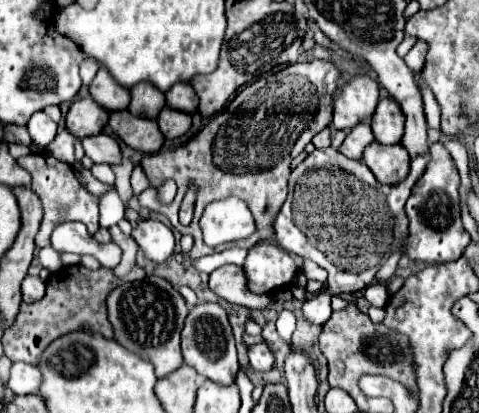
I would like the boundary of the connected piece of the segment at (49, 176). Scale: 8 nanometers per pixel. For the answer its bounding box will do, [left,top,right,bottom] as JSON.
[18,154,100,248]

